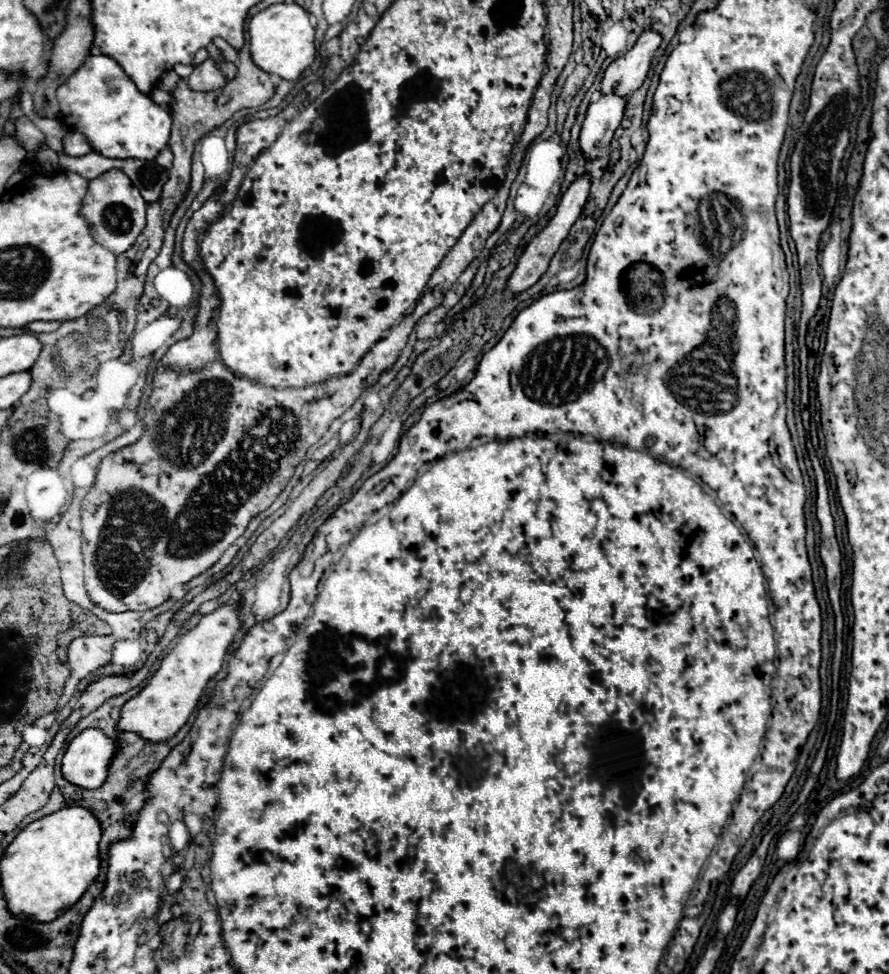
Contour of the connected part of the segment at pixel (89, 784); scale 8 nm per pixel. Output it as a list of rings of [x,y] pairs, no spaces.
[[[84,729],[72,739],[62,757],[62,775],[68,783],[82,789],[96,789],[104,783],[116,741],[98,729]]]

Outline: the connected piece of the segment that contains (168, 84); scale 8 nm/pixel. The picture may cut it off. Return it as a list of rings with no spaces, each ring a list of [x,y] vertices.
[[[166,71],[162,77],[160,77],[160,83],[158,83],[158,89],[162,89],[162,91],[172,91],[174,87],[176,87],[176,81],[178,81],[178,75],[176,75],[176,71]]]

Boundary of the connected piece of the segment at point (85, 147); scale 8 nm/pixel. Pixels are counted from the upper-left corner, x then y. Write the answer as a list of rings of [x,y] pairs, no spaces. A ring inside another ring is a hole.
[[[68,131],[62,139],[62,147],[64,147],[64,153],[68,153],[72,157],[80,157],[80,155],[90,153],[90,145],[88,145],[86,137],[78,131]]]

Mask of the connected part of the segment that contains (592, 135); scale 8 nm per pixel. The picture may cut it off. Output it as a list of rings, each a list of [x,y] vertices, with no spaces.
[[[602,95],[588,107],[580,129],[580,151],[586,161],[594,161],[610,145],[616,127],[622,121],[626,99],[618,95]]]

